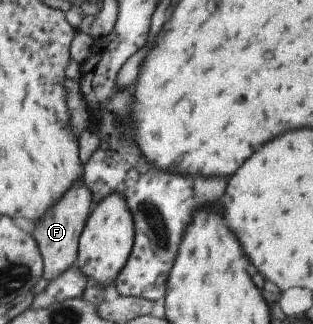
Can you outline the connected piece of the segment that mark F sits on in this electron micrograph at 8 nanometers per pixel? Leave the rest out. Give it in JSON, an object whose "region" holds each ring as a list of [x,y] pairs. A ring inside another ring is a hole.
{"region":[[[82,177],[36,221],[31,236],[35,239],[43,261],[41,277],[52,280],[75,265],[77,241],[92,207],[92,195],[88,187],[82,185]]]}

